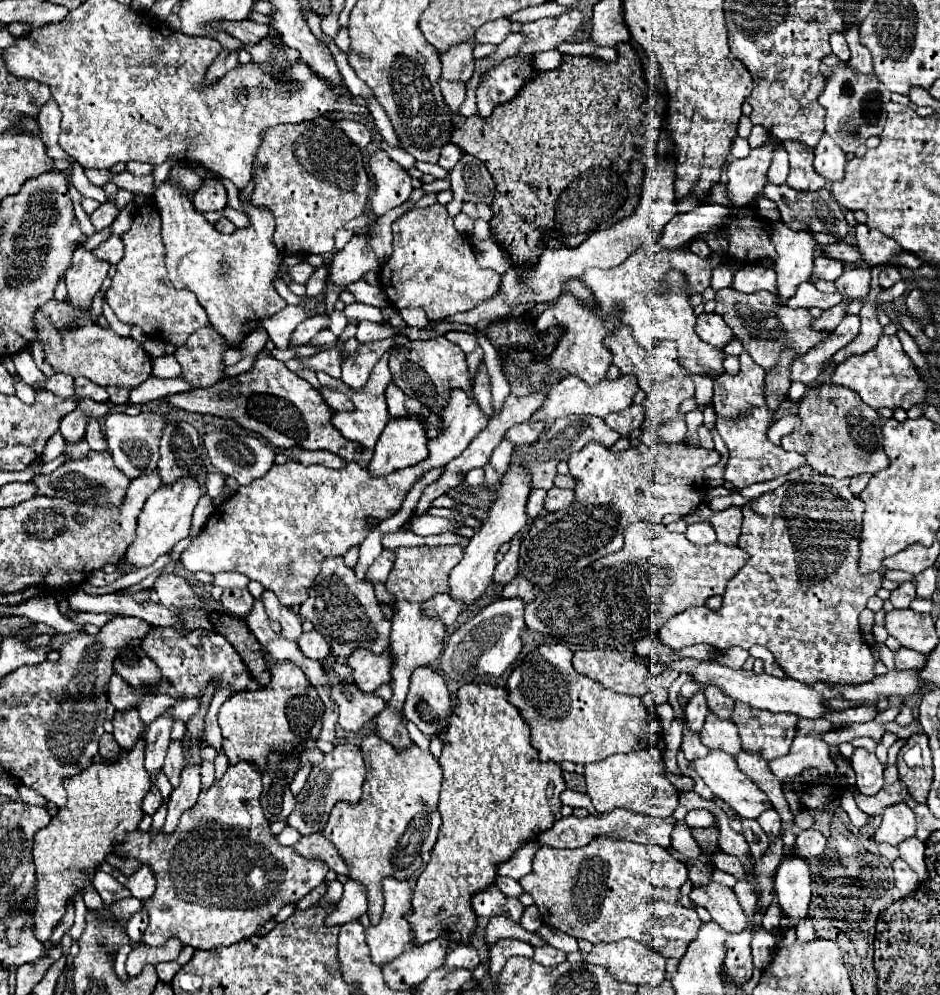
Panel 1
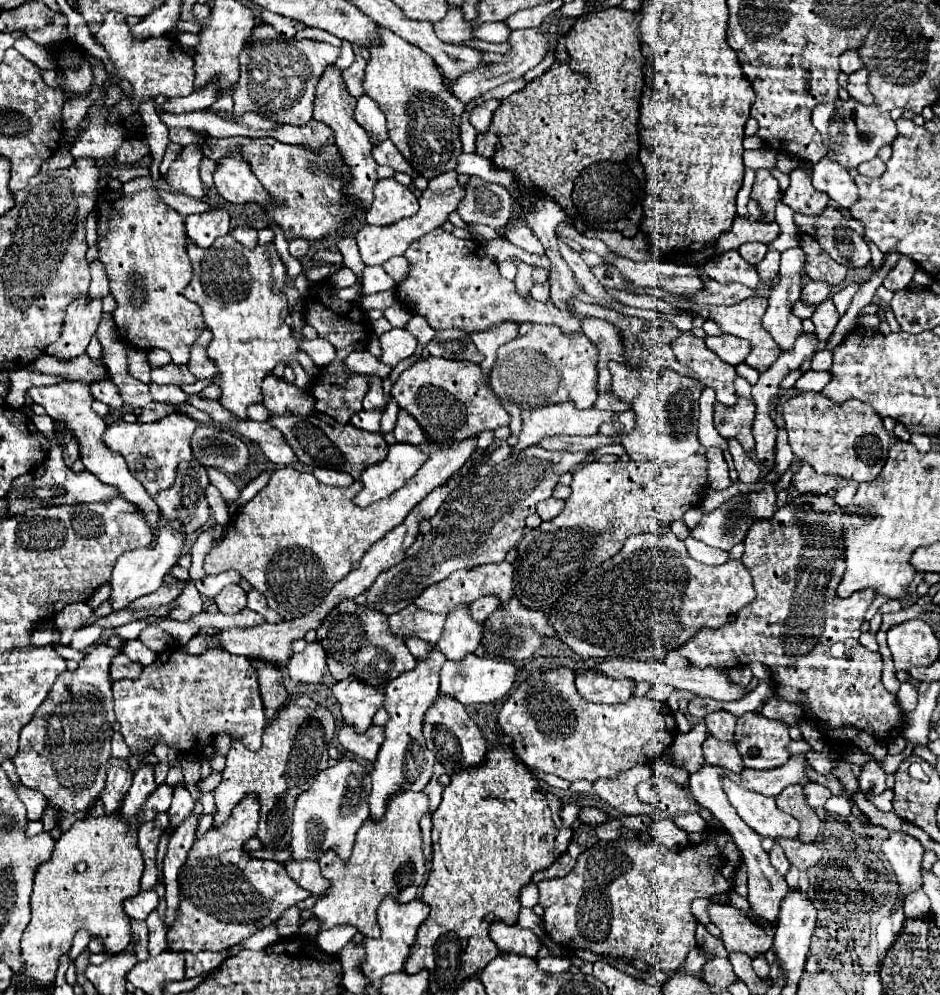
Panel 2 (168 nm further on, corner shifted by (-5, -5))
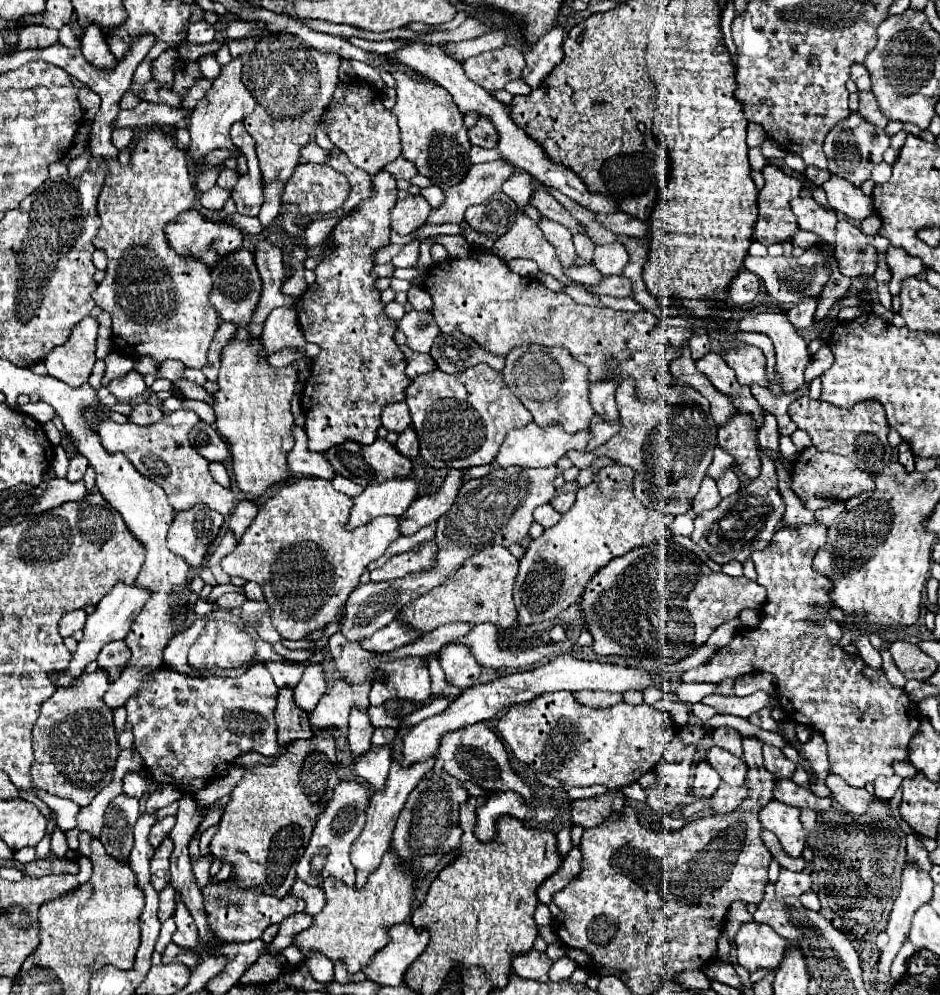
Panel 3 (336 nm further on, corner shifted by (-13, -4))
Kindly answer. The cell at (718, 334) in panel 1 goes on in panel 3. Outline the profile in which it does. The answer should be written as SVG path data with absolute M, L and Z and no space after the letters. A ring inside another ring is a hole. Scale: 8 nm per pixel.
M741 345L741 347L729 347L723 351L723 359L729 363L729 367L737 373L737 381L741 385L763 385L767 387L765 379L765 355L755 345Z

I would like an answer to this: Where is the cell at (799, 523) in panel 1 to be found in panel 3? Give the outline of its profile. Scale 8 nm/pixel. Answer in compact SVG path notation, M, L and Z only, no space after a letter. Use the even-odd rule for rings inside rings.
M811 523L801 527L781 527L771 545L751 555L757 571L757 583L767 589L767 603L761 609L761 621L755 629L737 633L729 645L717 649L713 657L695 669L681 675L685 683L721 683L727 677L741 677L747 673L769 671L777 677L777 699L789 721L803 723L819 731L827 741L829 771L841 775L853 787L865 787L879 775L893 775L893 761L907 759L907 743L919 727L919 713L901 687L889 683L883 669L869 667L859 655L849 655L839 645L845 627L831 619L831 579L813 569L817 551L827 541L827 525Z

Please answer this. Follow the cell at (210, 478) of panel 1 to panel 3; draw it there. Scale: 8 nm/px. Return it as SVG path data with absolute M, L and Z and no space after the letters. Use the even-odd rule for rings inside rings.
M173 411L165 415L159 423L141 427L135 423L113 423L113 421L101 421L97 425L97 431L101 433L103 447L113 453L121 451L127 453L127 459L135 465L135 469L145 475L147 479L155 481L169 497L169 503L173 509L189 509L195 503L205 503L211 509L219 511L221 515L231 515L235 501L233 493L227 487L221 487L213 475L209 473L209 461L203 459L189 443L189 431L199 423L199 417L193 411Z

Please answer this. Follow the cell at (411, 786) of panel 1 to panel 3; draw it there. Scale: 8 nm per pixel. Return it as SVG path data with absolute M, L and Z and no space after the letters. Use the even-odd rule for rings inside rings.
M389 847L381 865L371 873L363 889L355 889L355 885L343 885L335 877L327 877L327 881L323 881L323 889L327 903L323 911L315 915L315 923L295 935L295 945L305 957L309 951L321 951L331 961L343 959L347 963L347 971L357 973L371 963L371 957L381 947L387 945L387 927L393 923L403 923L411 915L415 901L415 875L403 865L401 857L395 855L395 849Z

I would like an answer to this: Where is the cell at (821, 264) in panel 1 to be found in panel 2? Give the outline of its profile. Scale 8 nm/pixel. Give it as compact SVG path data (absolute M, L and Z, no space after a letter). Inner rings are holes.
M809 280L809 282L803 286L799 300L801 300L803 304L809 304L809 306L819 306L819 304L829 296L829 292L831 292L831 286L829 286L829 284L825 284L825 282L821 282L821 280L817 280L817 282Z

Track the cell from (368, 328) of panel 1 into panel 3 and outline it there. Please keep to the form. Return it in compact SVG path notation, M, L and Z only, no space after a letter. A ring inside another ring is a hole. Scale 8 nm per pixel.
M409 311L405 317L399 321L399 329L407 337L407 347L413 353L429 353L433 339L439 335L439 327L433 319L431 313L419 313L419 311Z

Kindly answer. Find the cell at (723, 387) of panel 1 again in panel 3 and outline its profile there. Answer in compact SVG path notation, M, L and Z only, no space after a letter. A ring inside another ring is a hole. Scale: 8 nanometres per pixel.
M737 411L735 417L727 421L727 425L719 427L717 439L719 445L735 457L735 463L749 479L755 479L759 475L761 461L759 461L757 425L747 417L747 413Z

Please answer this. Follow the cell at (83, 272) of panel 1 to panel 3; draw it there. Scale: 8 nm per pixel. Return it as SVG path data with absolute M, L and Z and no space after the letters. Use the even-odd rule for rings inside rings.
M87 315L75 329L71 329L71 337L59 349L53 349L45 357L45 367L51 377L61 379L71 387L79 387L91 375L95 357L95 343L97 343L97 329L99 323L95 317Z

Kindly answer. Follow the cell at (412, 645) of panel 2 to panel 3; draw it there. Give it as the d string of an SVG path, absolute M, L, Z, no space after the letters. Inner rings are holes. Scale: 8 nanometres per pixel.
M429 655L429 661L427 661L427 667L429 667L429 673L431 673L431 691L433 691L433 697L447 697L447 695L459 695L461 691L447 685L445 683L445 673L439 665L439 657L433 657Z

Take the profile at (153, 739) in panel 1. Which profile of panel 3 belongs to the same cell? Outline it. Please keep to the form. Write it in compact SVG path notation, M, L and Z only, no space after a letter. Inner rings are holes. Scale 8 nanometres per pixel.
M169 815L169 817L161 819L161 821L151 829L151 833L149 833L151 845L153 845L153 847L157 847L157 845L163 841L163 837L165 837L165 835L169 835L169 831L173 829L173 825L175 825L175 817L173 817L173 815Z

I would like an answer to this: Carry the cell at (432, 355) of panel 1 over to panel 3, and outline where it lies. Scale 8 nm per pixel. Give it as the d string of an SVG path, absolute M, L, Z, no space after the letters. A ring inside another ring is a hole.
M483 363L455 375L441 369L419 375L405 389L405 403L411 409L413 427L419 435L421 457L439 469L467 469L491 463L507 431L525 427L533 419L507 389L503 375Z

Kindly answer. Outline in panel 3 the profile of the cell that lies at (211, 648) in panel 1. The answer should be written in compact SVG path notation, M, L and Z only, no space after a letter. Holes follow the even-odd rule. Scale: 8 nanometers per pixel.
M251 663L241 675L225 677L225 675L185 675L173 669L157 669L149 673L147 679L141 681L135 697L127 699L127 721L133 725L135 735L135 751L141 755L147 777L157 783L169 783L175 787L183 787L185 781L195 777L215 779L223 769L233 765L233 759L243 751L257 751L265 757L273 757L279 751L277 735L275 735L275 699L277 685L273 677L261 663Z

